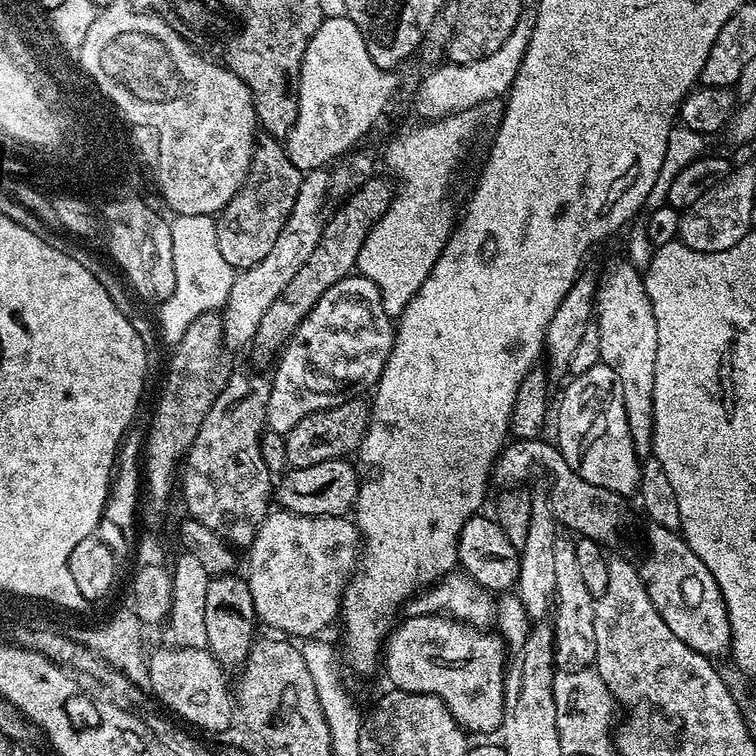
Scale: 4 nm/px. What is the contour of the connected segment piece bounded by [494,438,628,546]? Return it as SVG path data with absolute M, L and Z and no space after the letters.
M544 438L531 440L513 439L505 444L494 465L494 480L500 486L520 486L536 472L536 467L544 471L548 479L546 496L550 501L551 510L570 531L576 532L577 537L585 536L591 540L600 541L601 545L609 546L624 532L624 523L628 520L628 508L625 497L603 489L602 486L591 485L581 478L567 465L563 454L555 443L547 444Z

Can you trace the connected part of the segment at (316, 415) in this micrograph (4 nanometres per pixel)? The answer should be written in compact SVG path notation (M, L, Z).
M349 398L336 408L311 412L309 416L302 418L302 422L298 422L298 426L283 433L286 442L287 467L294 469L302 466L314 466L314 462L339 460L355 453L366 434L369 419L369 405L365 401L363 404L360 398Z

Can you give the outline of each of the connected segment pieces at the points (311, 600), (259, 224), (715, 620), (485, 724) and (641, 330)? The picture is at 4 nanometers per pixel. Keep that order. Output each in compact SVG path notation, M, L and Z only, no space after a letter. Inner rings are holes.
M283 510L269 511L265 516L264 521L258 526L258 530L254 534L252 543L246 549L248 555L248 572L246 571L246 579L248 582L248 589L250 590L250 598L254 602L254 610L256 611L256 619L261 625L269 624L272 628L277 628L277 633L283 634L288 638L316 638L321 635L319 633L323 628L328 628L339 617L340 606L344 599L344 587L347 586L349 579L353 572L358 567L358 557L362 552L362 537L356 530L355 523L351 519L344 516L299 516L293 512L286 512Z
M267 134L257 135L244 185L215 217L218 250L222 250L222 258L230 262L232 269L257 266L273 249L282 226L286 225L286 220L294 210L301 179L301 171L290 162L285 145L280 140Z
M653 523L647 527L648 553L638 567L654 610L662 614L662 622L674 630L676 637L682 638L698 654L709 658L717 658L723 652L725 655L732 647L732 631L726 602L722 590L718 590L718 582L714 582L714 574L706 570L706 562L690 550L679 531Z
M410 616L401 619L401 624L395 625L394 630L389 631L386 637L386 643L382 648L382 668L384 664L384 672L388 675L388 680L393 689L402 692L421 692L422 694L430 694L437 696L450 710L450 714L456 720L461 728L472 732L492 732L495 733L499 729L503 718L503 694L504 694L504 675L506 669L506 647L500 636L492 630L481 630L472 627L470 624L461 624L460 621L452 619L450 616Z
M627 259L612 261L605 276L602 276L596 294L594 324L599 332L600 361L610 366L622 382L626 419L636 453L640 458L647 457L652 451L654 430L654 367L658 330L643 275Z

